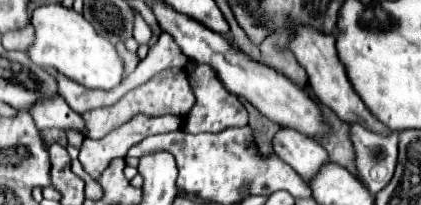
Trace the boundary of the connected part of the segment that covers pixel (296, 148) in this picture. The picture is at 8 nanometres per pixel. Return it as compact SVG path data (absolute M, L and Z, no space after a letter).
M283 127L275 133L273 151L305 181L309 181L329 161L327 151L313 137L289 127Z

